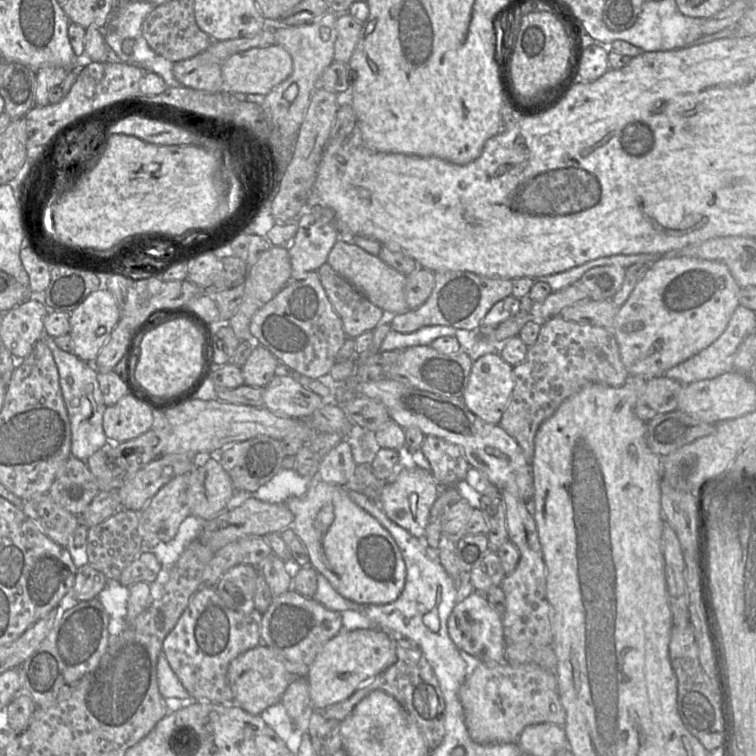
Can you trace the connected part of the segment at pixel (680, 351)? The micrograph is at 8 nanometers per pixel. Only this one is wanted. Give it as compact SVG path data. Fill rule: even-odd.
M678 254L656 259L618 309L611 330L630 376L654 378L711 345L740 305L741 287L718 261Z

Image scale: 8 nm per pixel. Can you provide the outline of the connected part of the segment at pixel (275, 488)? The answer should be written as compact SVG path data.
M281 469L250 496L268 503L285 503L291 497L303 497L309 483L310 479L301 476L295 469Z

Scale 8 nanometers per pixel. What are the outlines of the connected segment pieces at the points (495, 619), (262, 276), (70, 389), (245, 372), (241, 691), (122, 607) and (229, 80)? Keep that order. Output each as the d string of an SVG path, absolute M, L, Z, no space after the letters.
M473 592L458 602L448 617L447 628L453 643L470 660L493 665L506 663L506 642L501 615L488 603L483 594Z
M271 246L270 249L260 254L257 261L248 268L244 281L244 296L235 314L227 324L233 329L237 338L242 341L251 337L249 327L252 317L267 302L274 298L290 281L291 264L287 248Z
M44 337L58 368L62 396L68 411L71 426L71 455L86 462L108 440L103 430L103 414L107 406L97 380L98 371L93 363L87 363L74 353L61 350L54 341L55 337Z
M261 345L253 349L241 370L244 384L251 387L265 387L278 373L292 371Z
M259 644L237 656L230 662L227 671L234 703L248 713L258 715L269 706L281 701L292 678L293 675L286 669L282 660L265 644Z
M108 580L97 598L109 616L109 638L113 638L126 627L129 587L120 584L118 580Z
M275 43L267 47L251 48L230 56L222 64L221 71L227 91L238 96L247 94L266 96L291 75L293 62L289 52Z

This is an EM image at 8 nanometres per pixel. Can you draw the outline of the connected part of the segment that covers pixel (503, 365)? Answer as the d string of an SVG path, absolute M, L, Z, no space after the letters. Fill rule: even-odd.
M486 354L473 361L462 400L467 408L488 424L499 424L514 389L513 367L500 354Z

